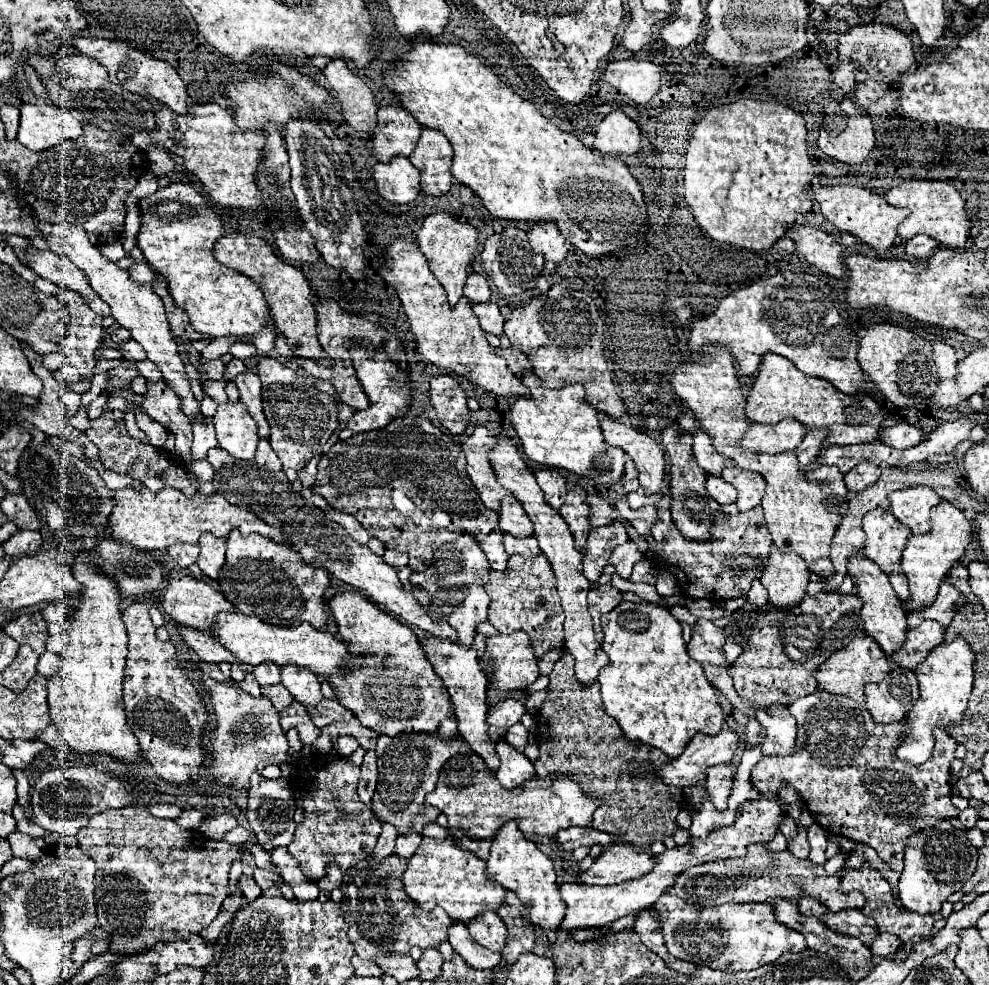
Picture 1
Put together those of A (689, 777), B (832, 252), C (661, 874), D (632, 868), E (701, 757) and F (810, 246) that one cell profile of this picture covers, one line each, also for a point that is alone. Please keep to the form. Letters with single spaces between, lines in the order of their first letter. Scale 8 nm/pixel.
A E
B F
C
D

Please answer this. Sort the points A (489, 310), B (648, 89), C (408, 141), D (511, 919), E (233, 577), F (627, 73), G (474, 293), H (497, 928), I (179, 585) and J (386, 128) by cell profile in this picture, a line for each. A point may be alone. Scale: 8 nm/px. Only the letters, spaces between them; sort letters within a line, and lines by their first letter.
A
B F
C J
D
E
G
H
I

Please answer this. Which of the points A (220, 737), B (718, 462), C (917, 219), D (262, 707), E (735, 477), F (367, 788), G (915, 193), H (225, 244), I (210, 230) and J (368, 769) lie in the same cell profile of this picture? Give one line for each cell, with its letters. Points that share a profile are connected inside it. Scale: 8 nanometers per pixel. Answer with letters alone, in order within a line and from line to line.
A D
B
C G
E
F J
H
I

